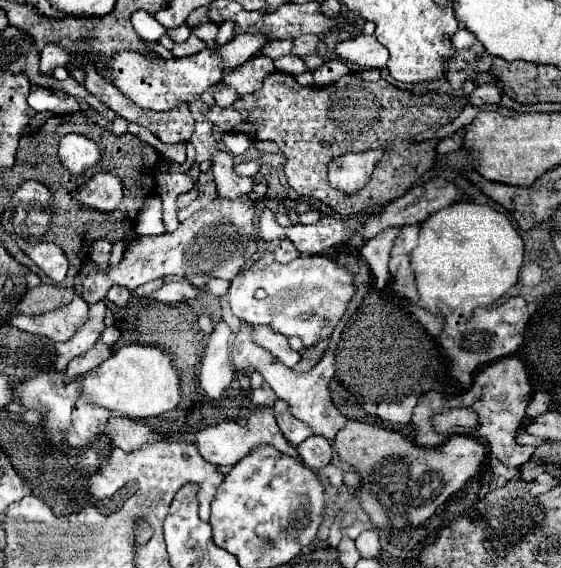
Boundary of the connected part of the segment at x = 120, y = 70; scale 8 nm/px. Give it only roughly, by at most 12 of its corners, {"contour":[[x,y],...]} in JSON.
{"contour":[[240,33],[164,61],[120,51],[106,77],[140,107],[194,101],[270,41]]}

